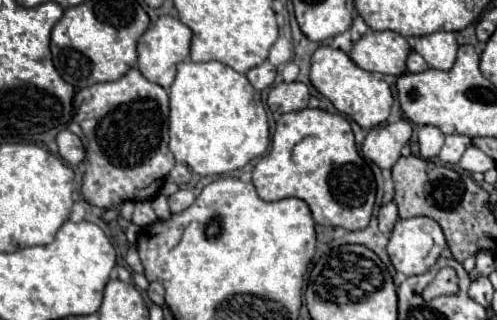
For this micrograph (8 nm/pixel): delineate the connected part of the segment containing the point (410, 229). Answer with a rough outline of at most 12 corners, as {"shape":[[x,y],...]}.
{"shape":[[434,219],[396,223],[394,269],[410,277],[430,271],[448,243]]}

